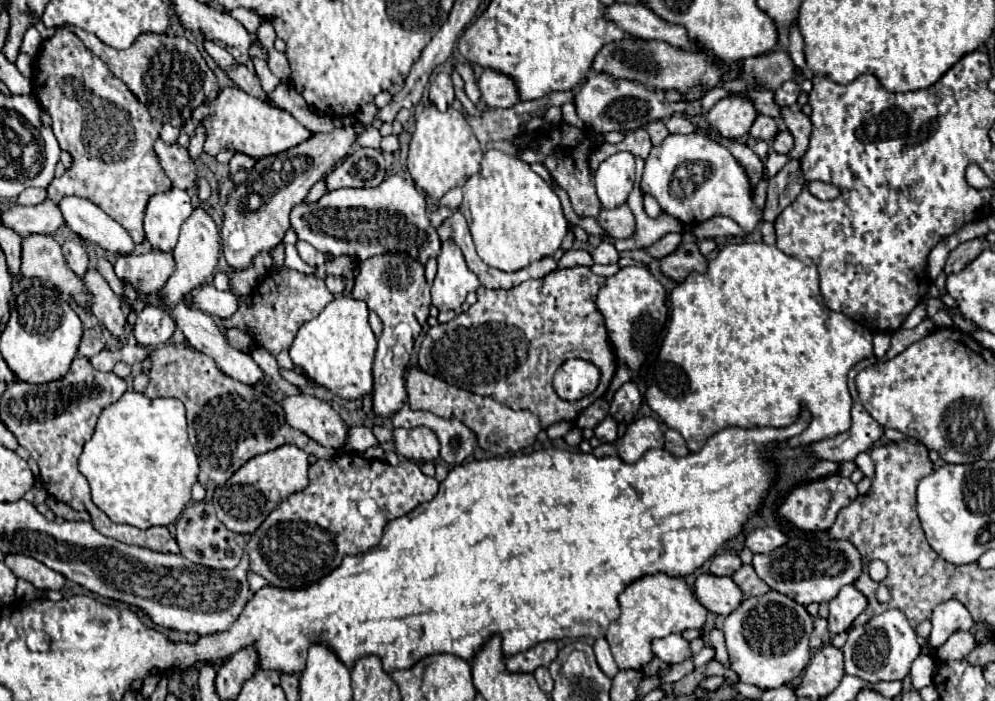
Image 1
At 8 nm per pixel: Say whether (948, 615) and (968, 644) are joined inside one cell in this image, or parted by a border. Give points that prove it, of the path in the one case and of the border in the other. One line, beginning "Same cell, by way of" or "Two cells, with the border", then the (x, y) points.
Two cells, with the border (935, 650), (943, 646), (943, 644), (945, 644), (945, 642), (947, 642), (947, 640), (955, 632), (975, 631)

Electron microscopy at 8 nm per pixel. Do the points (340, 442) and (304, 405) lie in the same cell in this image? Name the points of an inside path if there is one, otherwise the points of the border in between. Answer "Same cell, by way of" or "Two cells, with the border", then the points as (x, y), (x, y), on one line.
Same cell, by way of (334, 423)

